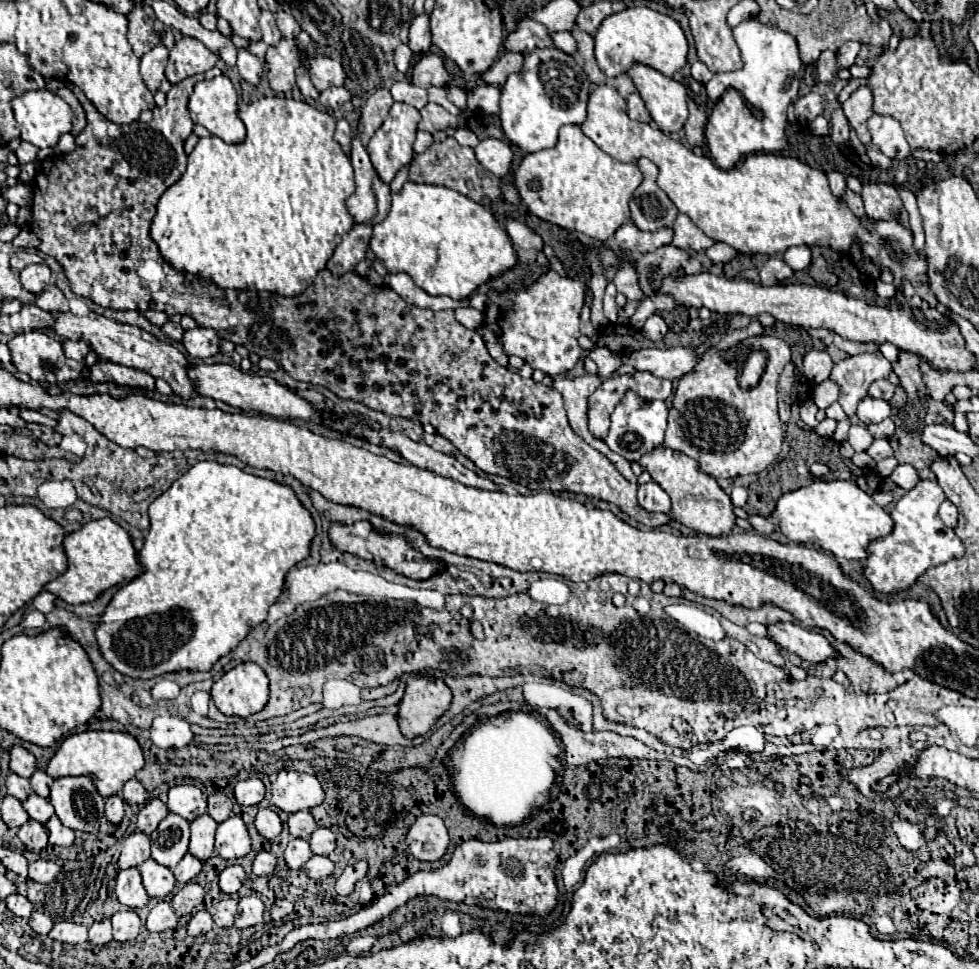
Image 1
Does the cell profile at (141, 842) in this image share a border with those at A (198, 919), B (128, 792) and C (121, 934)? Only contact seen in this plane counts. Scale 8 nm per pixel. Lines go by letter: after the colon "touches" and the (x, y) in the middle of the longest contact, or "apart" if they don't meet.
A: apart
B: apart
C: apart

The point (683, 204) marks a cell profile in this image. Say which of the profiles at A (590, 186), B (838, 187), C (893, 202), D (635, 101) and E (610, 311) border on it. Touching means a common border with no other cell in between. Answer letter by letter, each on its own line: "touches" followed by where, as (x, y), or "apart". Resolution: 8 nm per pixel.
A: touches (604, 150)
B: touches (831, 191)
C: touches (887, 220)
D: touches (633, 119)
E: apart

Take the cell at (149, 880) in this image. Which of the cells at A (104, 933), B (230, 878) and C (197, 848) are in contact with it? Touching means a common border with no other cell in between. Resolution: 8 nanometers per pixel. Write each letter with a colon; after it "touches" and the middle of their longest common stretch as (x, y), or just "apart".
A: apart
B: apart
C: apart

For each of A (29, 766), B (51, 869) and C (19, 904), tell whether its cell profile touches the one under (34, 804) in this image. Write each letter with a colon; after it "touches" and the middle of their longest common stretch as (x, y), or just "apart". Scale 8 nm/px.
A: apart
B: apart
C: apart

